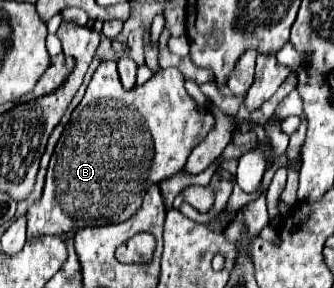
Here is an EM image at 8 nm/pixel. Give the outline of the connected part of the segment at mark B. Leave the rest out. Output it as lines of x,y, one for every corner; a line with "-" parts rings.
102,62
56,144
42,198
28,208
28,240
128,220
140,208
150,184
184,168
190,152
206,138
214,122
212,112
198,106
186,92
180,70
160,70
146,84
124,90
116,62

